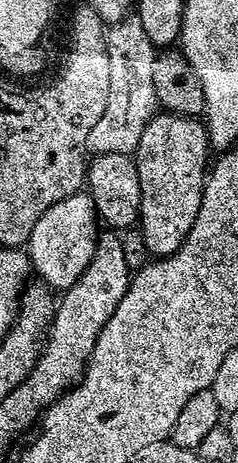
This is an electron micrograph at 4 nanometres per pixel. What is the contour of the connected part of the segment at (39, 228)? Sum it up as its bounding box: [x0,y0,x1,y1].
[27,192,99,292]

